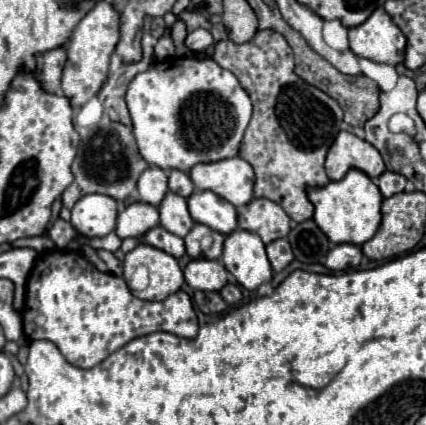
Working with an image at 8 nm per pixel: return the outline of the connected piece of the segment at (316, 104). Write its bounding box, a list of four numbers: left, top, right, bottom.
[213,31,343,221]

